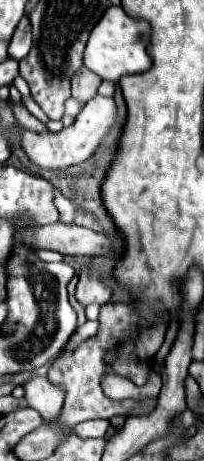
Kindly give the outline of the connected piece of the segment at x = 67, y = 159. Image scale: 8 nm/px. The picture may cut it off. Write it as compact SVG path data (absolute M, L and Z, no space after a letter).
M95 95L85 107L83 111L77 115L77 119L73 121L73 125L63 127L59 133L35 133L29 129L17 129L17 133L21 135L21 147L27 153L27 157L31 159L31 163L43 167L43 169L67 169L73 165L83 163L87 157L91 157L91 153L97 149L101 137L111 129L115 119L115 103L109 97L103 95Z

